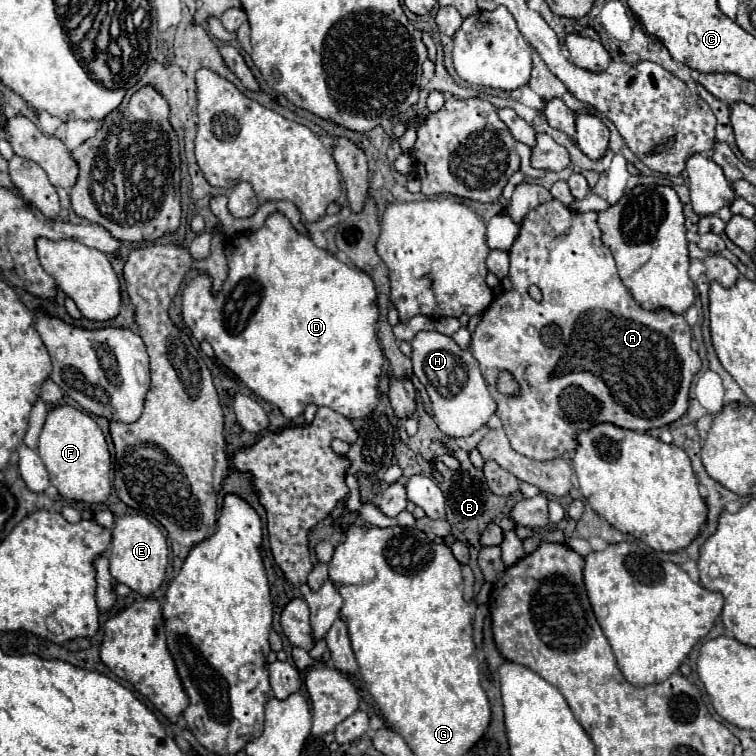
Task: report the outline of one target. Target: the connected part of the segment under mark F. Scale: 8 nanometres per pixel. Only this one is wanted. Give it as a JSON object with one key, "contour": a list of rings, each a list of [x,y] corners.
{"contour":[[[60,405],[52,409],[40,433],[40,443],[36,451],[40,453],[40,459],[50,473],[50,483],[64,499],[82,503],[102,503],[108,499],[112,489],[110,451],[100,427],[84,411],[78,411],[70,405]]]}

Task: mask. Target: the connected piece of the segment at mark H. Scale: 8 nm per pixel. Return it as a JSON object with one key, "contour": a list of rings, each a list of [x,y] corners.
{"contour":[[[420,331],[412,341],[412,363],[414,375],[430,395],[434,419],[442,433],[450,437],[472,435],[476,429],[486,425],[490,415],[496,413],[496,403],[488,393],[478,361],[470,351],[460,349],[452,337],[438,331]]]}

